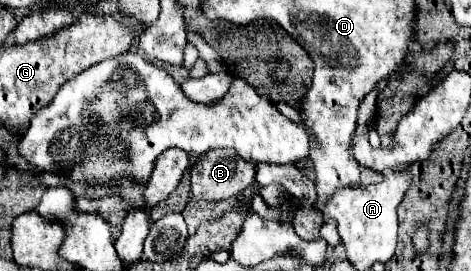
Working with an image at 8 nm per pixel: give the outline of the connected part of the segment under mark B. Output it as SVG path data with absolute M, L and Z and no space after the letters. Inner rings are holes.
M212 149L204 153L190 169L190 183L194 199L204 199L204 201L230 199L254 183L254 163L242 161L240 157L236 157L234 151L228 149Z

